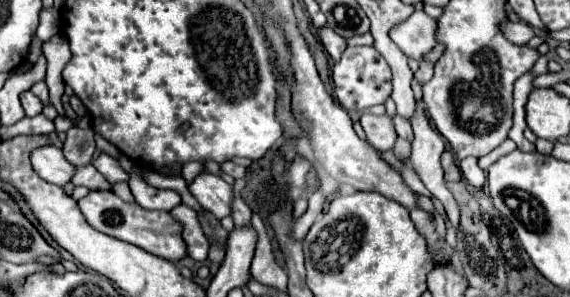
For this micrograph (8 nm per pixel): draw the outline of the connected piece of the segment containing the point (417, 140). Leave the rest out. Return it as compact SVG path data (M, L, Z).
M416 101L416 109L410 123L414 131L412 139L412 155L410 163L414 171L420 175L422 183L428 187L428 191L444 205L444 211L448 219L452 221L454 227L458 227L458 205L454 203L454 197L446 189L444 177L442 177L442 167L440 167L440 155L444 151L444 141L440 133L430 125L422 101Z

